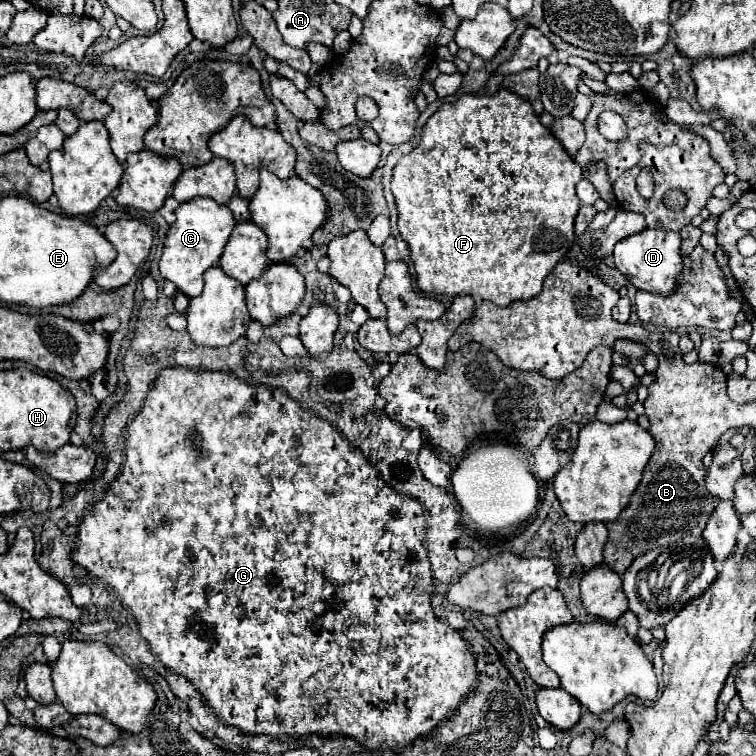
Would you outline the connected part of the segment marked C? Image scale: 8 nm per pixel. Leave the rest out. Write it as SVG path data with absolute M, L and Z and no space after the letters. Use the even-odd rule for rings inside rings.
M193 197L175 209L175 223L167 231L163 255L159 261L161 277L175 283L187 297L197 297L203 291L203 271L217 263L233 227L235 217L227 205L219 205L209 197Z

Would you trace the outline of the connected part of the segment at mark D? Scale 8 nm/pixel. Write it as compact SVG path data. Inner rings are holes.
M645 229L641 233L629 235L615 245L613 259L615 267L637 287L649 293L671 295L675 291L675 275L681 271L681 237L675 231Z

